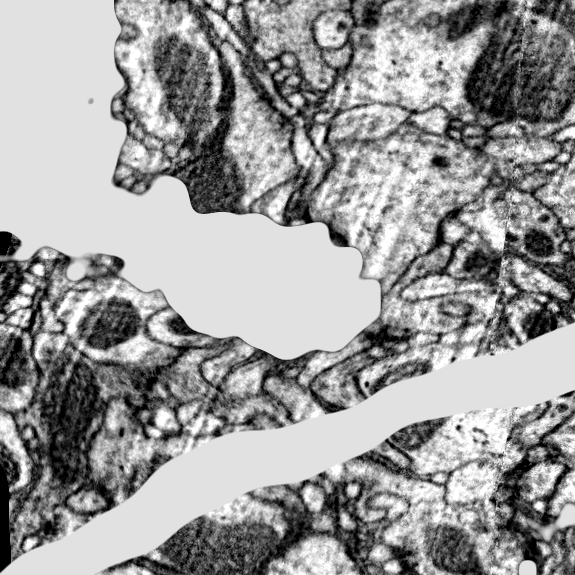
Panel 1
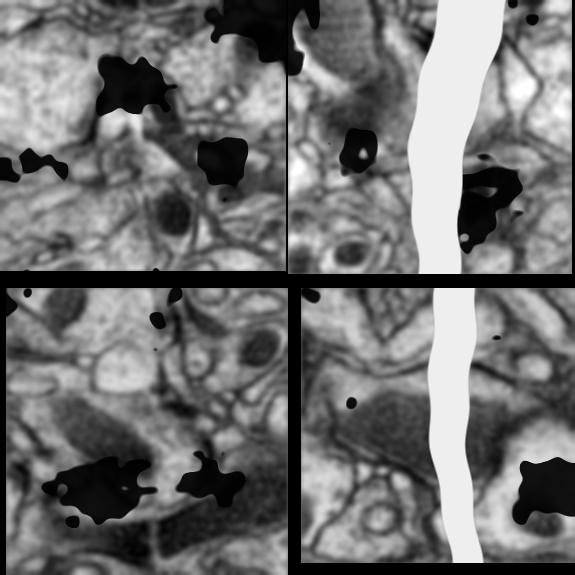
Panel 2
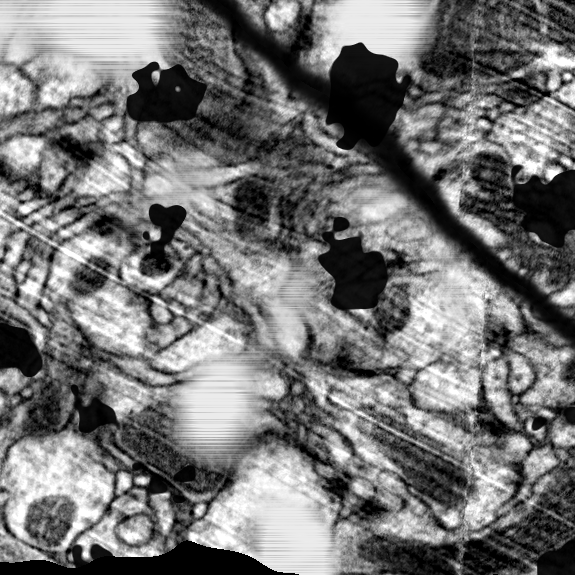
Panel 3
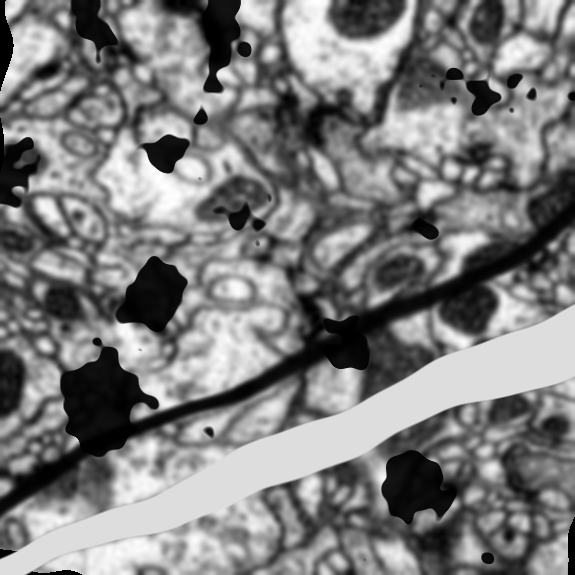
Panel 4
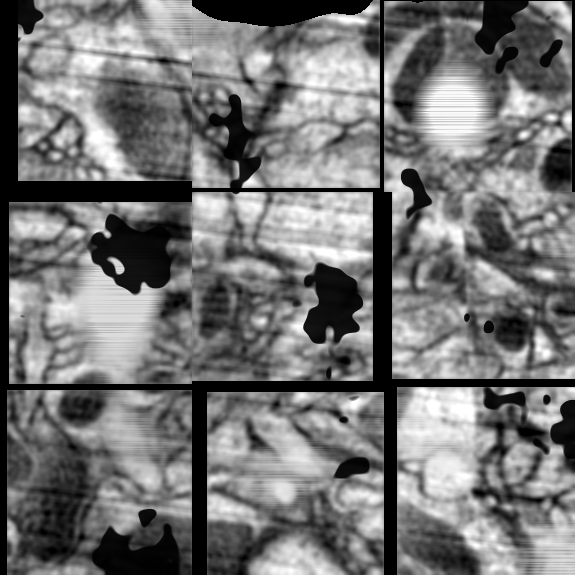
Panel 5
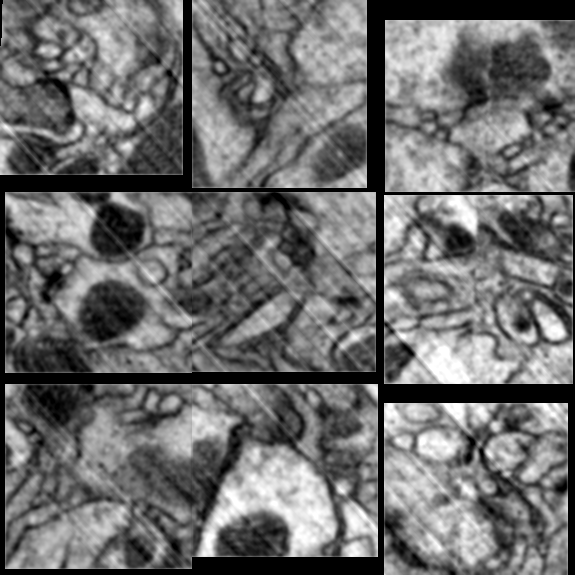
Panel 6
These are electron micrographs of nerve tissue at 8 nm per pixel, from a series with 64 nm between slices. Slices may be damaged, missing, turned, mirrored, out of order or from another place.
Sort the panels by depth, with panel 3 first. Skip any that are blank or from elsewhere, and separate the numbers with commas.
3, 2, 5, 1, 6, 4

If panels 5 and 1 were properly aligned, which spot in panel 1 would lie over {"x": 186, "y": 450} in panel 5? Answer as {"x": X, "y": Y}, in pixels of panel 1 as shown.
{"x": 203, "y": 394}

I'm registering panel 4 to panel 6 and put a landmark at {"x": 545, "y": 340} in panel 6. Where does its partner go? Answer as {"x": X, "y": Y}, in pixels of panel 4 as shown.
{"x": 56, "y": 198}

